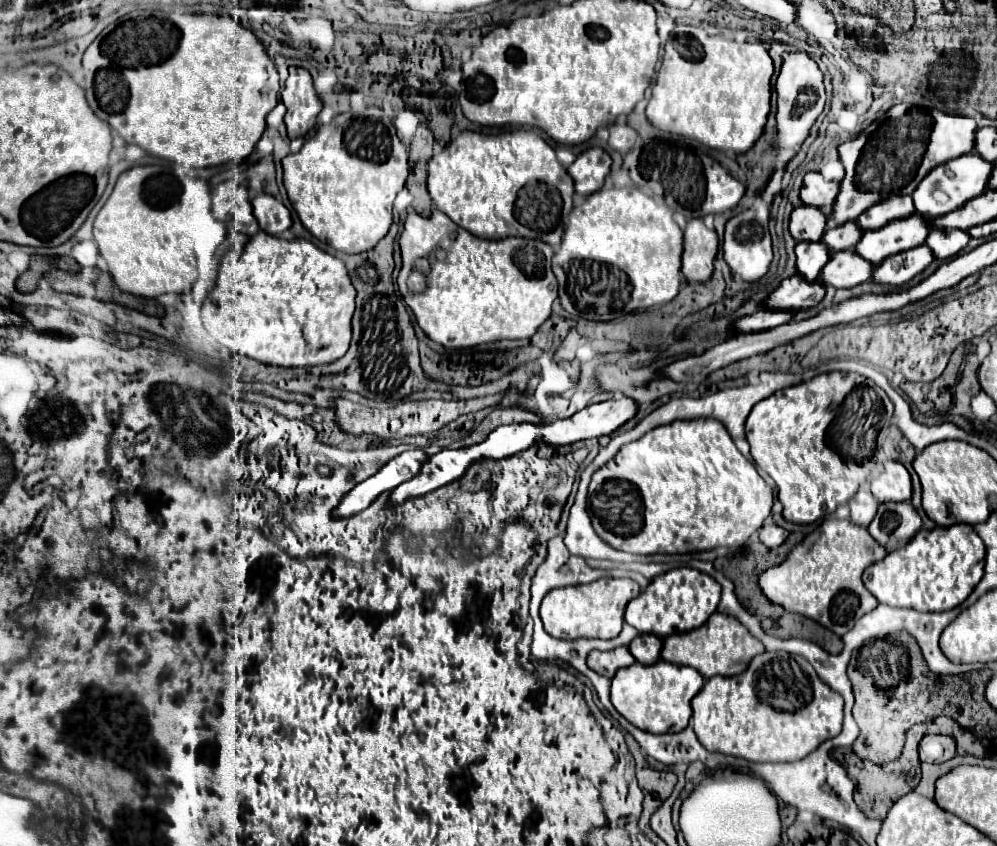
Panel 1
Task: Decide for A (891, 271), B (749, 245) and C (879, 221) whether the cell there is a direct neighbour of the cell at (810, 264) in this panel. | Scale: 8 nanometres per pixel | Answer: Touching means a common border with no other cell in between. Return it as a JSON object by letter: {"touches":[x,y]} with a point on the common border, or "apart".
{"A":"apart","B":"apart","C":"apart"}

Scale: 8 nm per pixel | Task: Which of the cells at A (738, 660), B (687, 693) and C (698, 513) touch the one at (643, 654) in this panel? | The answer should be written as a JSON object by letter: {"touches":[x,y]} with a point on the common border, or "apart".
{"A":{"touches":[660,649]},"B":{"touches":[647,664]},"C":"apart"}

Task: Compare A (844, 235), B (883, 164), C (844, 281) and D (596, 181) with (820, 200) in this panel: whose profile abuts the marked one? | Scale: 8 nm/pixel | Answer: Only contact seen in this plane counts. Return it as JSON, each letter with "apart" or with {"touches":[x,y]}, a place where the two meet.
{"A":"apart","B":{"touches":[837,193]},"C":"apart","D":"apart"}

